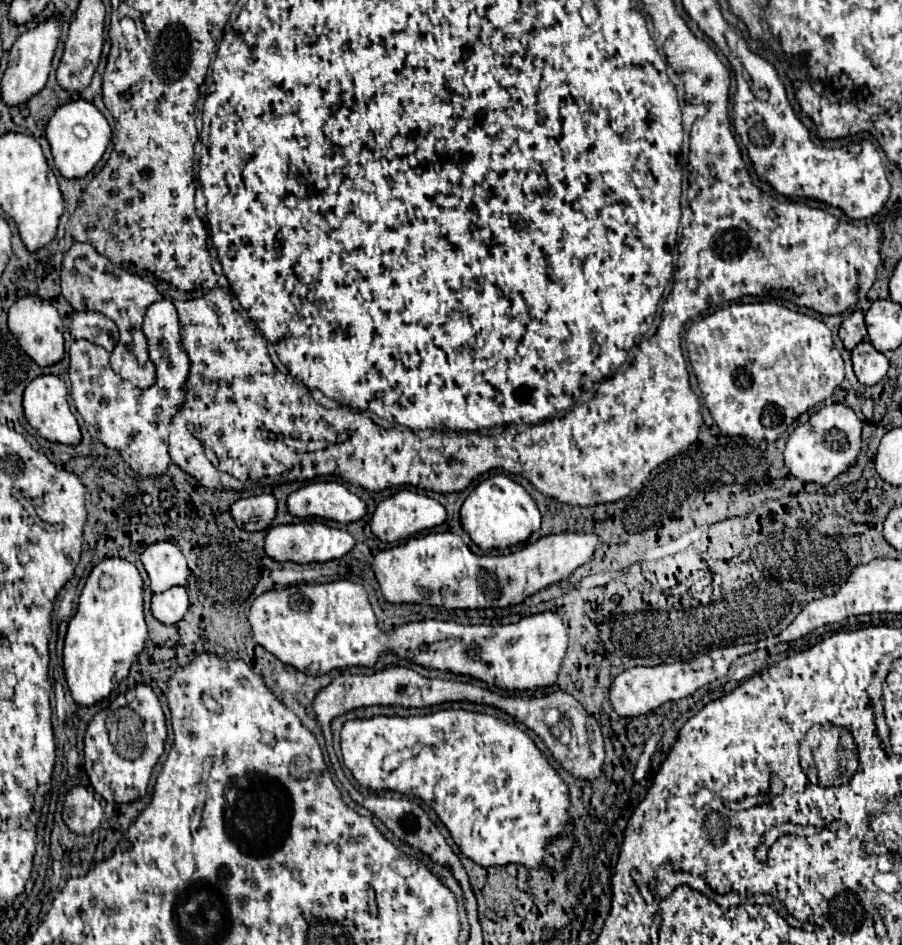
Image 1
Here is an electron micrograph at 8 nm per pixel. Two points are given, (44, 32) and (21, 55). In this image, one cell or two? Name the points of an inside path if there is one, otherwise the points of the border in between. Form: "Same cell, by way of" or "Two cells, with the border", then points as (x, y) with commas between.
Same cell, by way of (29, 41)

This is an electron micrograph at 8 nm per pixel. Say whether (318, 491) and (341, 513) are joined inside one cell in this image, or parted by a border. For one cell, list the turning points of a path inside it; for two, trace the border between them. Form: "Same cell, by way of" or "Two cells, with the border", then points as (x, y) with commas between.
Same cell, by way of (326, 505)

